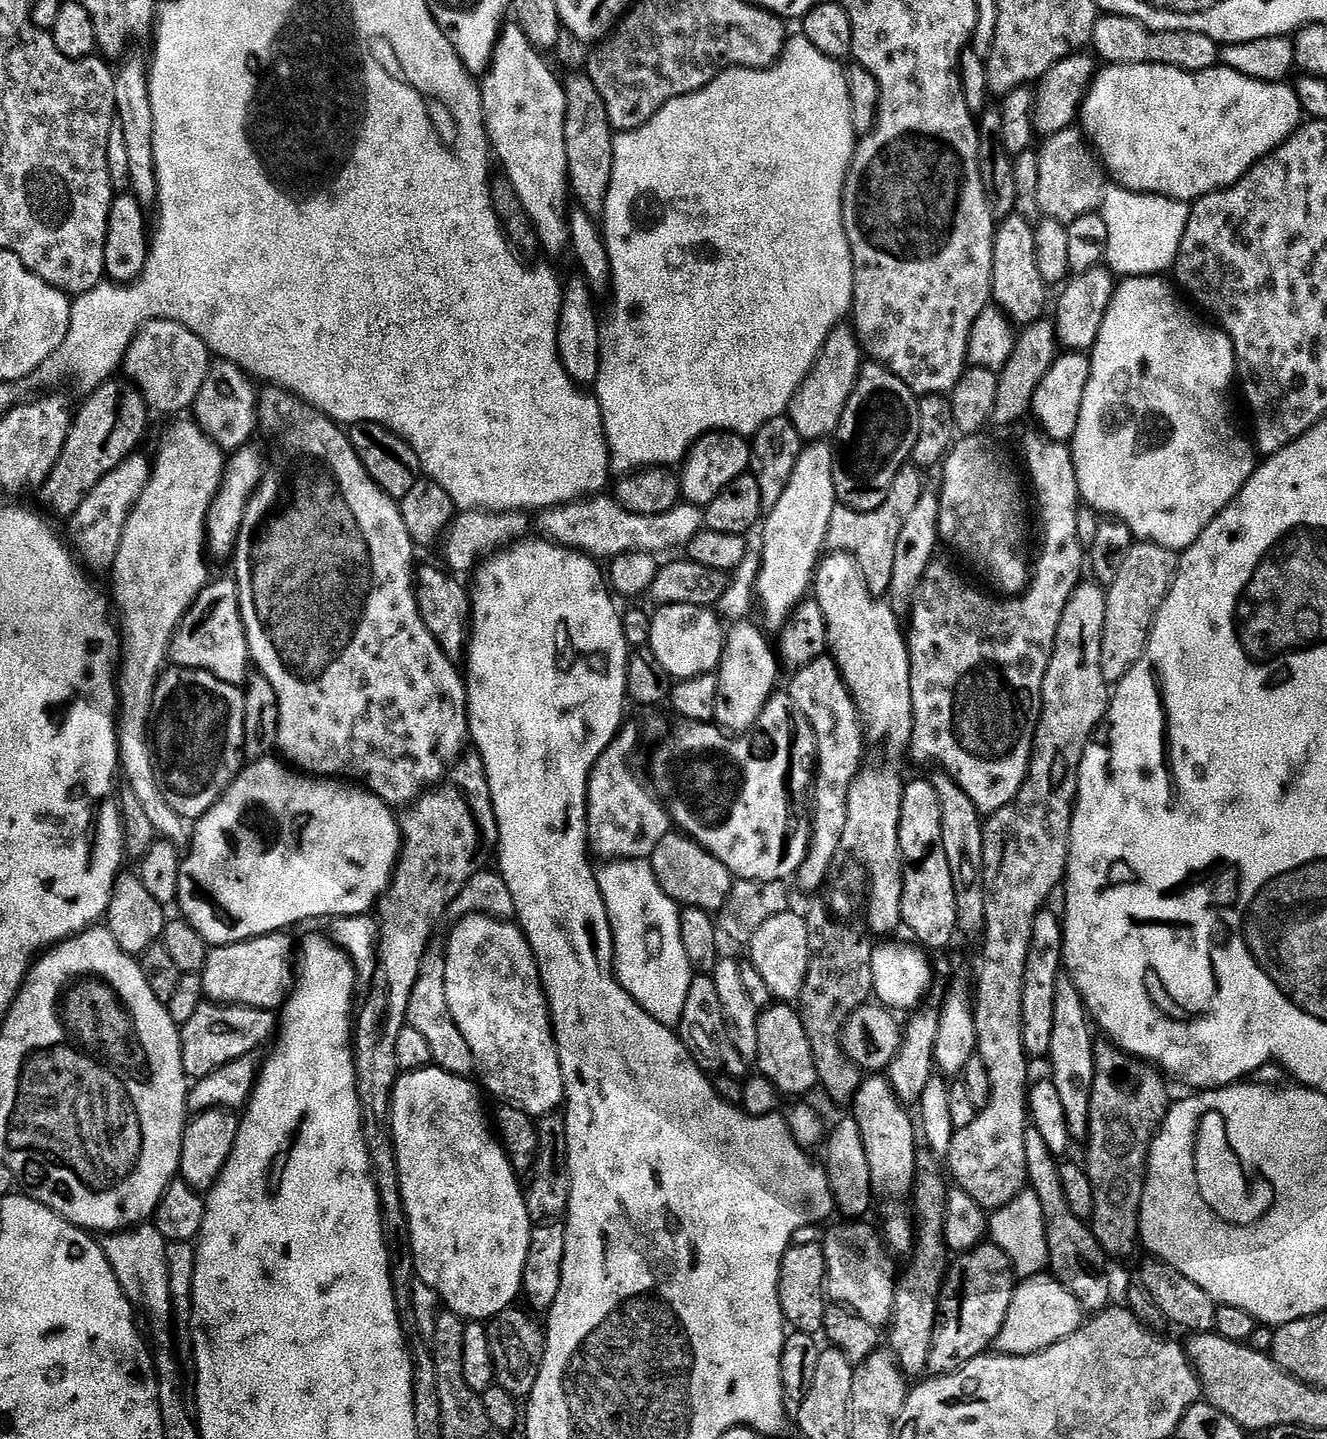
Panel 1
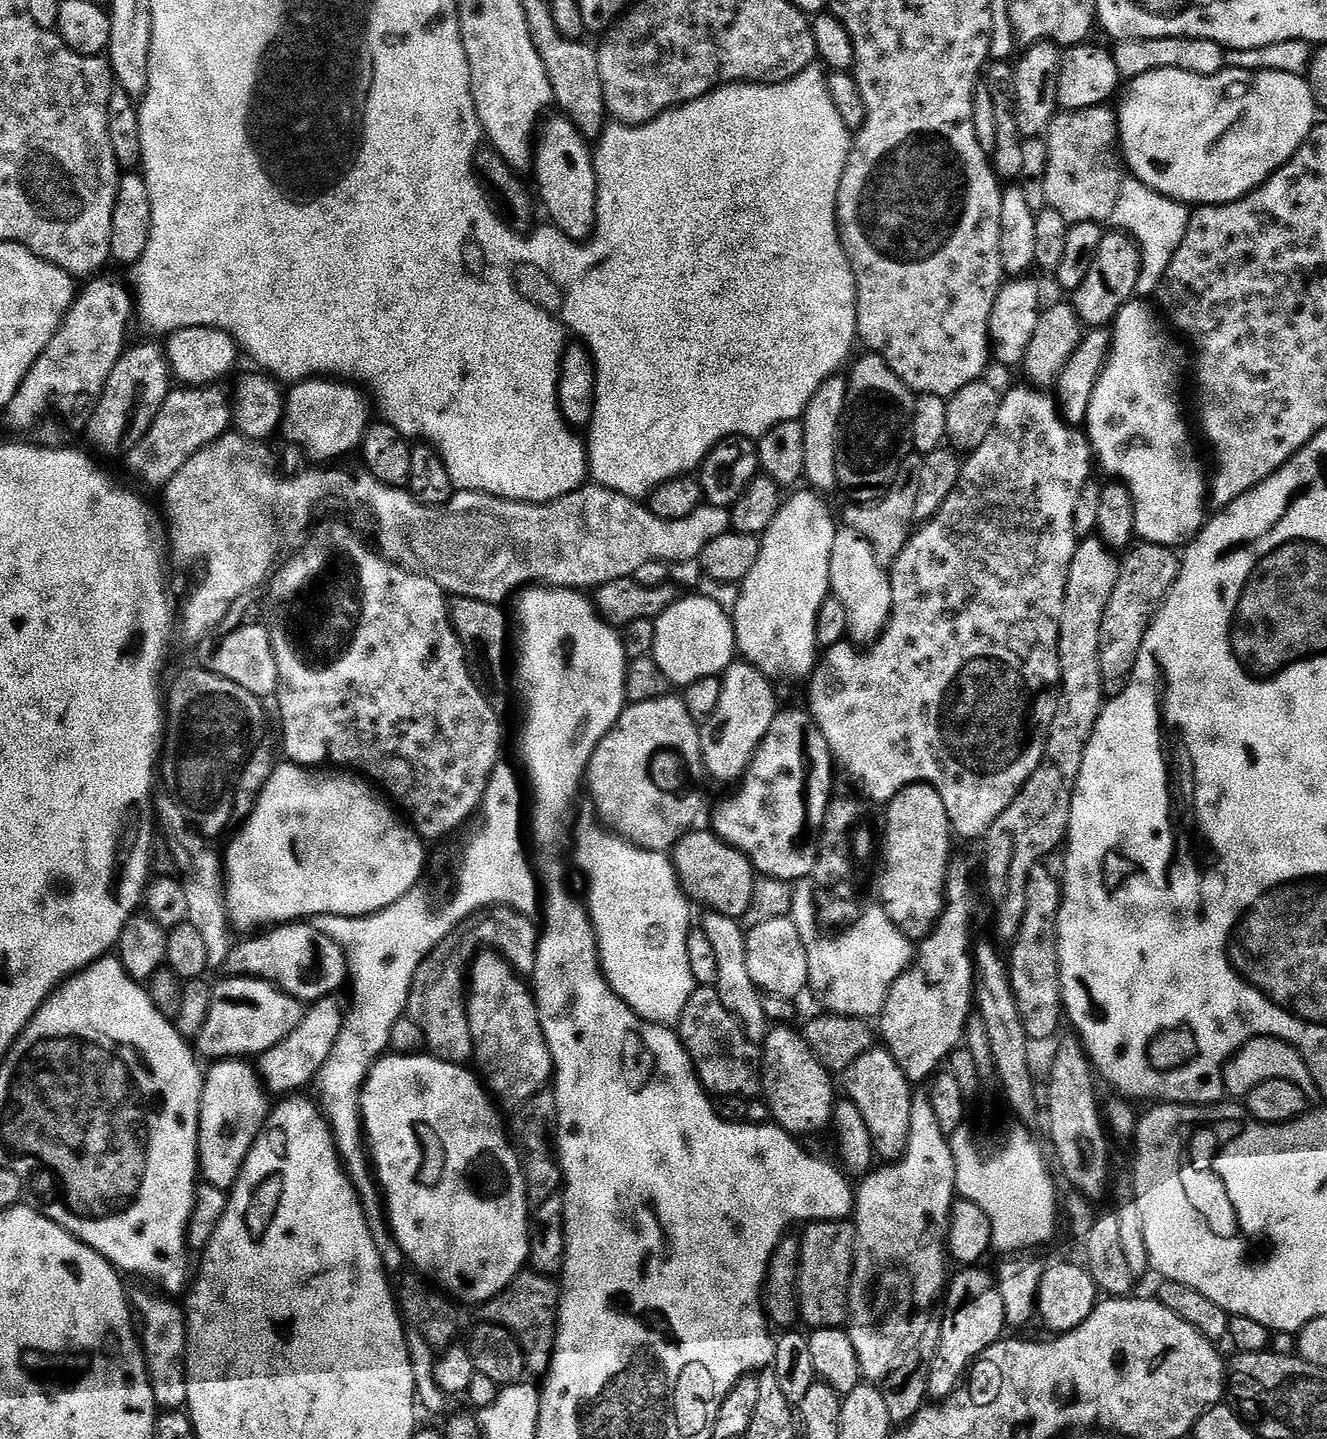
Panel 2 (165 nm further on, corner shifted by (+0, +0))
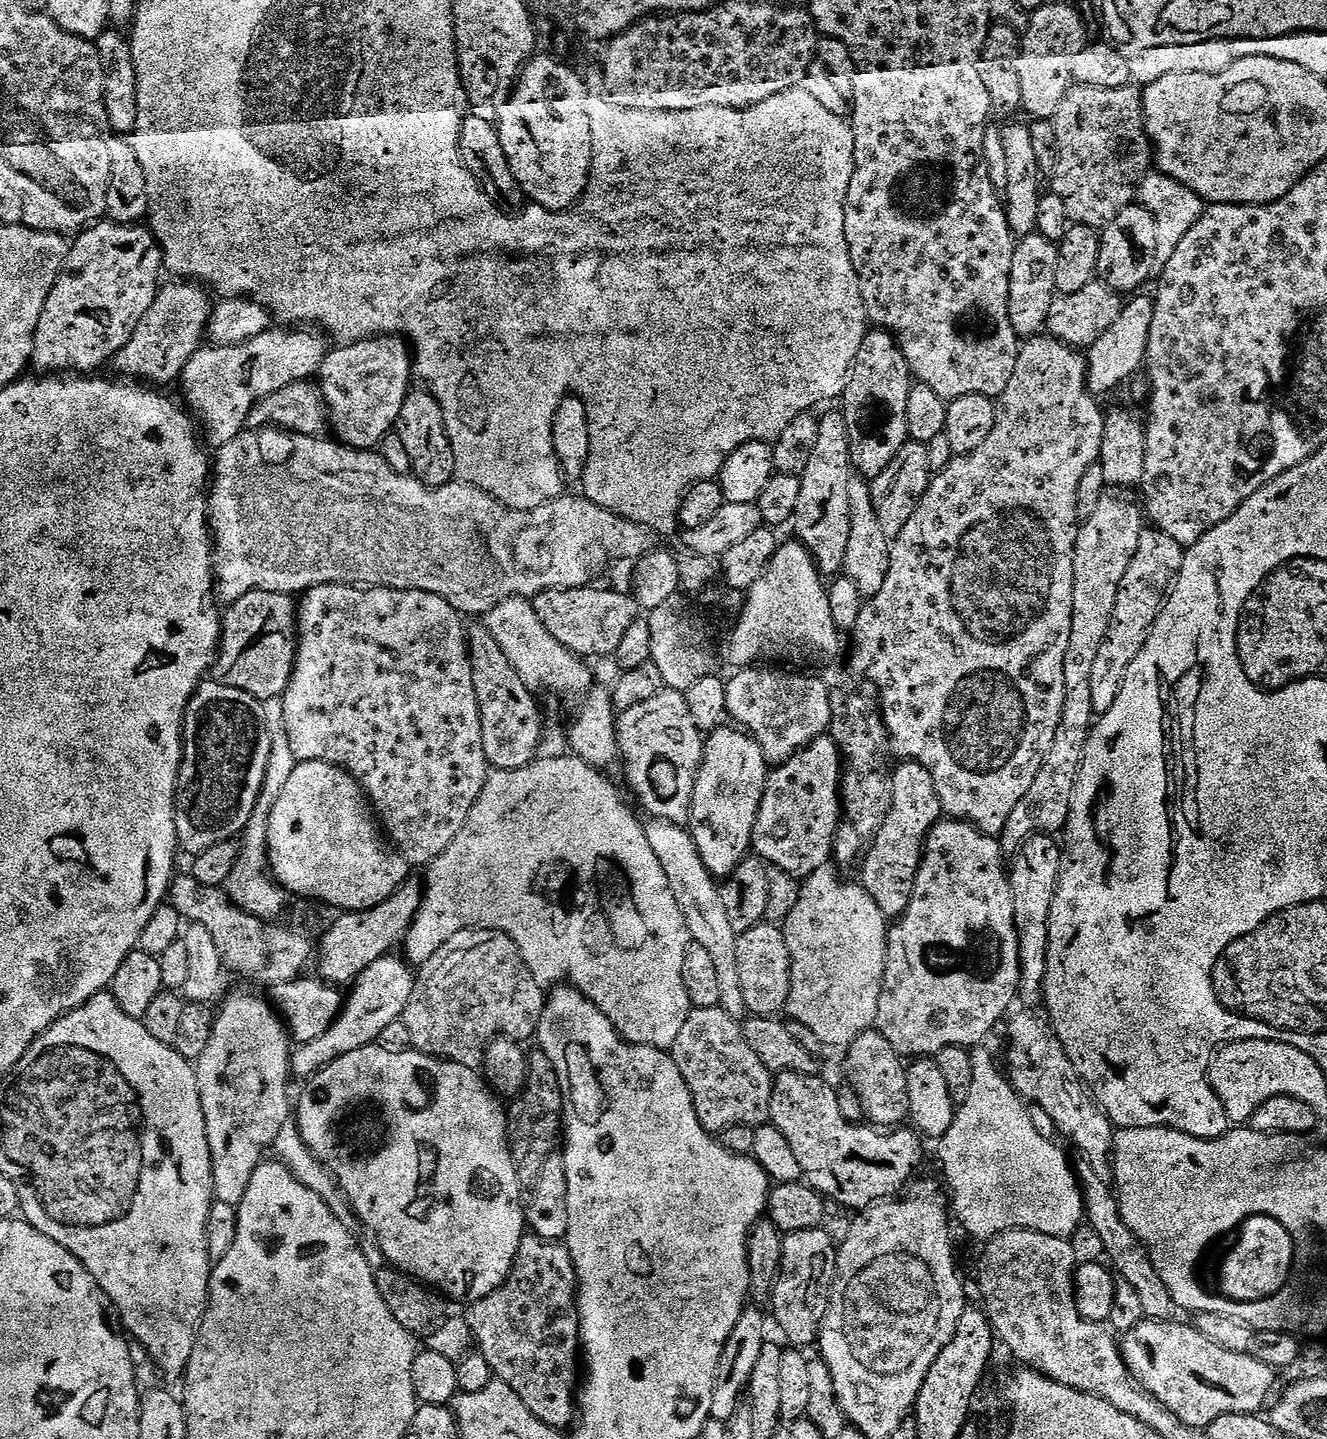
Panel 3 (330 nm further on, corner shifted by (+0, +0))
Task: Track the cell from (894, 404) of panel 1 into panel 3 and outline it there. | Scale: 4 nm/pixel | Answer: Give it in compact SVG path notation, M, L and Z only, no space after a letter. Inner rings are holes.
M883 326L869 327L854 354L848 385L842 393L842 420L848 426L852 459L861 473L880 472L891 460L897 459L900 445L905 443L902 402L909 387L908 367L896 337Z

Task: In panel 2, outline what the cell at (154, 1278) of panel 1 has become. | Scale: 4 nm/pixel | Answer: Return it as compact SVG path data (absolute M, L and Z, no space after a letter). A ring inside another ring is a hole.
M140 1292L134 1296L134 1308L144 1319L142 1328L142 1347L146 1358L146 1370L150 1374L150 1382L154 1390L157 1409L180 1410L188 1403L186 1386L188 1371L186 1370L186 1350L188 1349L188 1321L183 1307L176 1305L175 1299L164 1294L151 1296L148 1292Z

